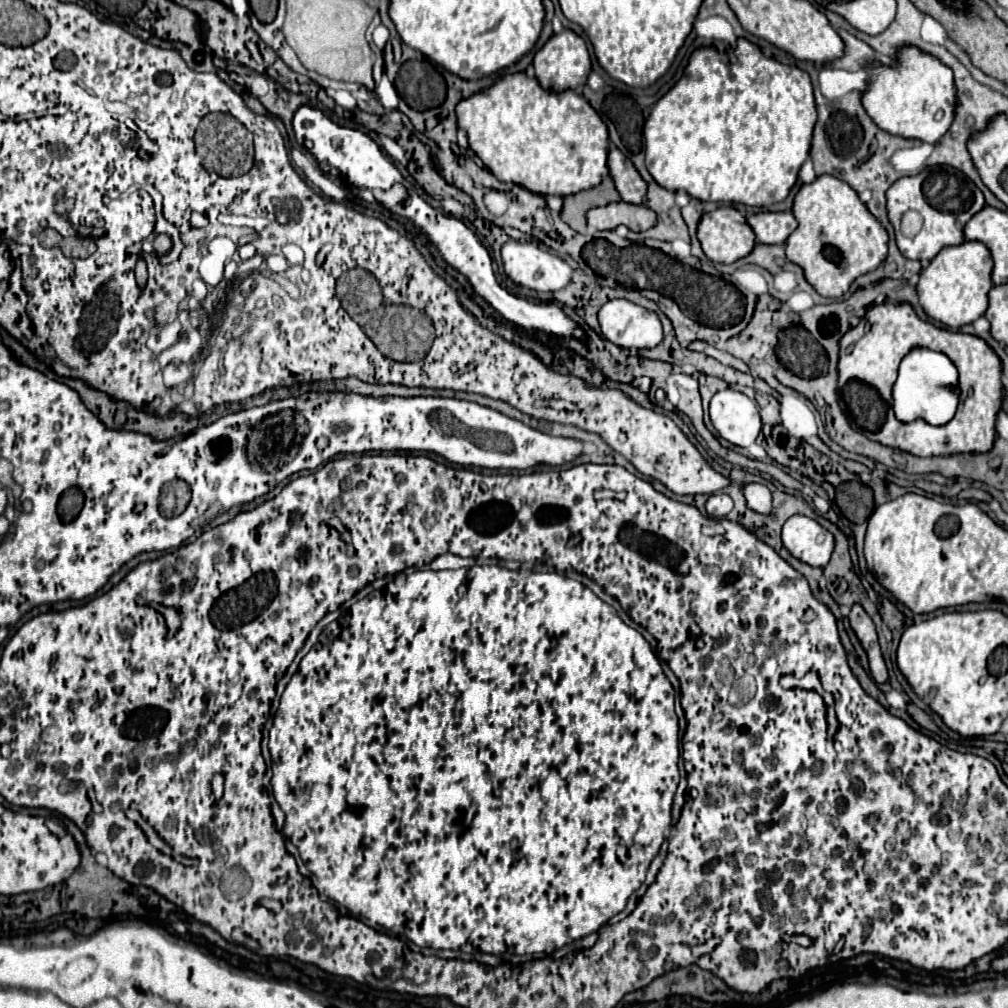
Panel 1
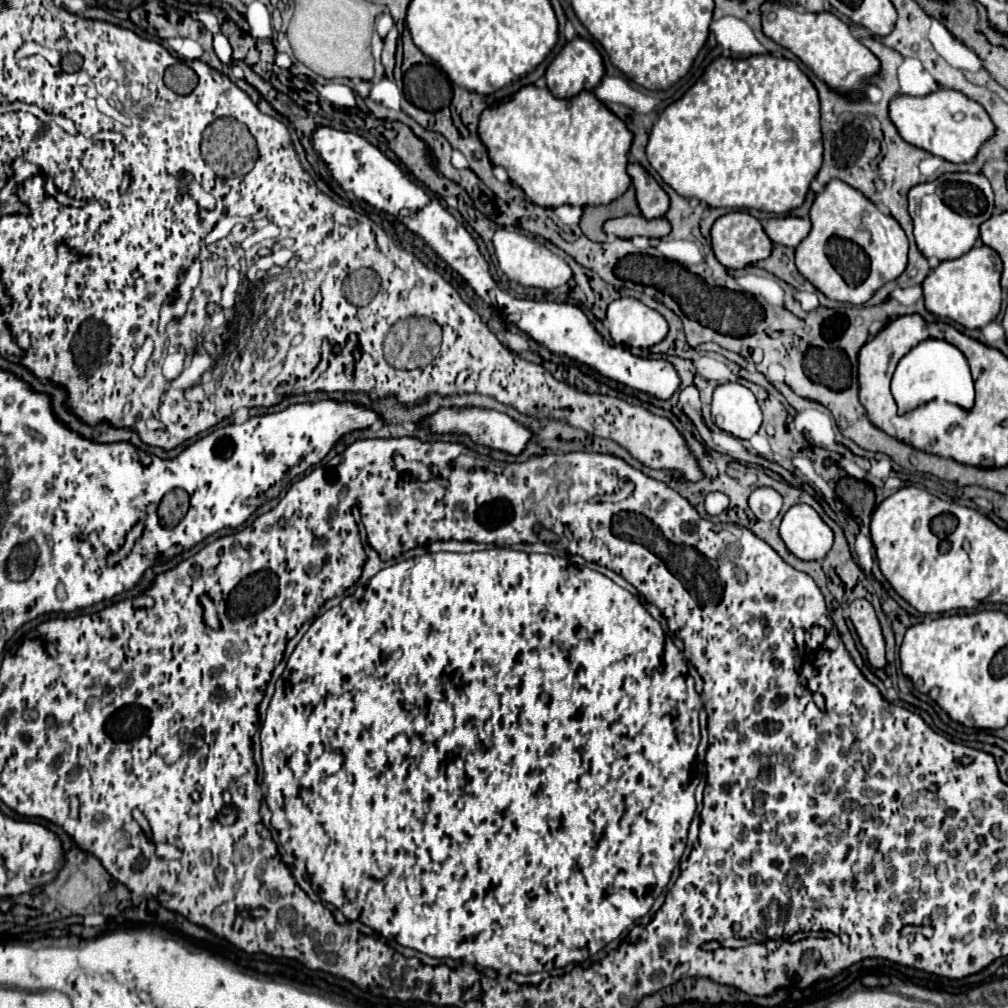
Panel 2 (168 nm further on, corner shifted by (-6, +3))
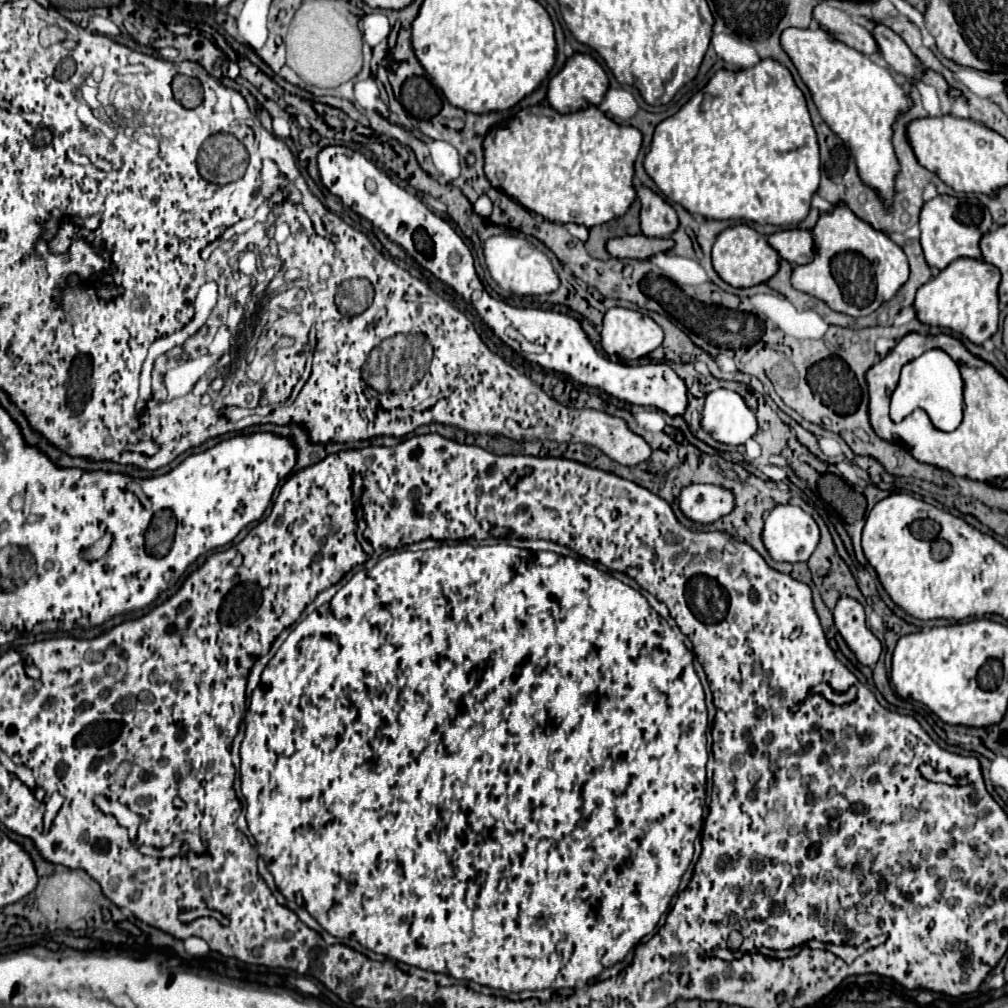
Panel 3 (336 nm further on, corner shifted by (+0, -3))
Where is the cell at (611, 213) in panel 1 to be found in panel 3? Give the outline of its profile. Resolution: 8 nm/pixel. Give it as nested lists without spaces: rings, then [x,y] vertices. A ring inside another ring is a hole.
[[[626,234],[622,238],[610,238],[610,242],[606,242],[606,250],[610,256],[618,256],[618,258],[638,258],[638,260],[646,260],[656,252],[664,252],[670,250],[674,246],[672,238],[650,238],[644,234]]]

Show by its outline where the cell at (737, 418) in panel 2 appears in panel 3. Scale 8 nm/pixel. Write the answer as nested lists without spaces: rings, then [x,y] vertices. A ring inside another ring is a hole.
[[[720,388],[706,396],[702,428],[722,444],[740,446],[756,434],[758,424],[738,392]]]

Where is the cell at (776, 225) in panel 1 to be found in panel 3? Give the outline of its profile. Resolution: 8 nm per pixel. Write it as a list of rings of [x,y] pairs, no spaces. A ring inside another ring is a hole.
[[[780,230],[768,236],[770,246],[792,266],[808,264],[814,258],[814,240],[810,230]]]

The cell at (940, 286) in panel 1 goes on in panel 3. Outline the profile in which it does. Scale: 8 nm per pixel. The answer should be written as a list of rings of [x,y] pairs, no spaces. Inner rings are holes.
[[[958,258],[938,276],[918,288],[914,308],[916,318],[928,326],[950,328],[974,344],[982,344],[998,330],[998,282],[1000,270],[984,260]]]

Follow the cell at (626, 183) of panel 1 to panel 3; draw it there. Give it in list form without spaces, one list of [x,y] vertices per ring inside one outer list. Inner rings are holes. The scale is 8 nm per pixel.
[[[636,186],[636,196],[642,202],[640,210],[640,226],[646,236],[670,236],[678,228],[678,216],[674,208],[654,194],[646,186]]]

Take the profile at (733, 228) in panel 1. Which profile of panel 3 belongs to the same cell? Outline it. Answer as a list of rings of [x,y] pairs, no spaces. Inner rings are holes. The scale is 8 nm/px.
[[[736,224],[736,226],[722,230],[722,234],[718,234],[718,238],[714,242],[714,250],[712,250],[714,270],[718,272],[718,276],[724,282],[728,282],[730,286],[736,286],[736,288],[748,288],[758,282],[766,282],[770,276],[776,274],[778,262],[780,262],[780,256],[768,244],[766,236],[760,234],[760,238],[758,238],[758,232],[746,224]]]

